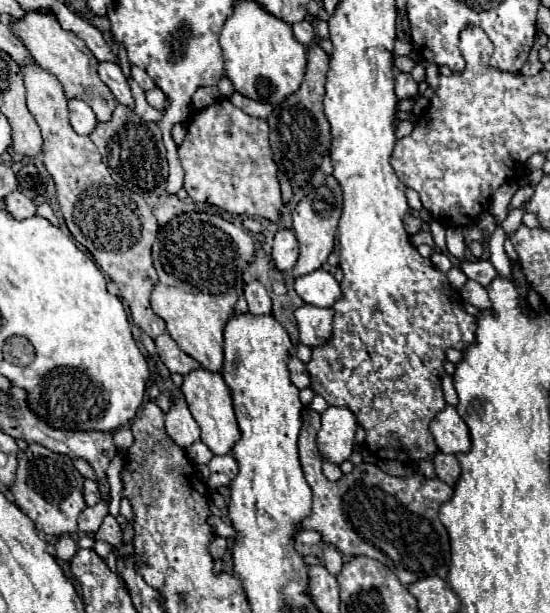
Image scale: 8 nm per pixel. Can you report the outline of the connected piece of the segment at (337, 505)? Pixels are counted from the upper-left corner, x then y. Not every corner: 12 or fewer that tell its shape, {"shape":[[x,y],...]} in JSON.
{"shape":[[305,407],[299,461],[319,531],[343,555],[411,585],[445,579],[439,507],[453,487],[371,463],[321,471],[321,415]]}

